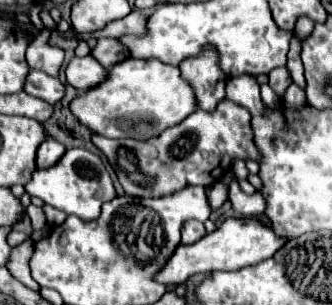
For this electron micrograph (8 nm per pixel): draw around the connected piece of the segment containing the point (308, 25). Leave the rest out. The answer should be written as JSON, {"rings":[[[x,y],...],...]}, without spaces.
{"rings":[[[299,18],[299,22],[297,22],[297,26],[295,26],[295,30],[293,30],[293,34],[297,36],[297,40],[299,42],[303,42],[309,34],[311,34],[311,30],[313,30],[313,20],[309,20],[309,18]]]}

